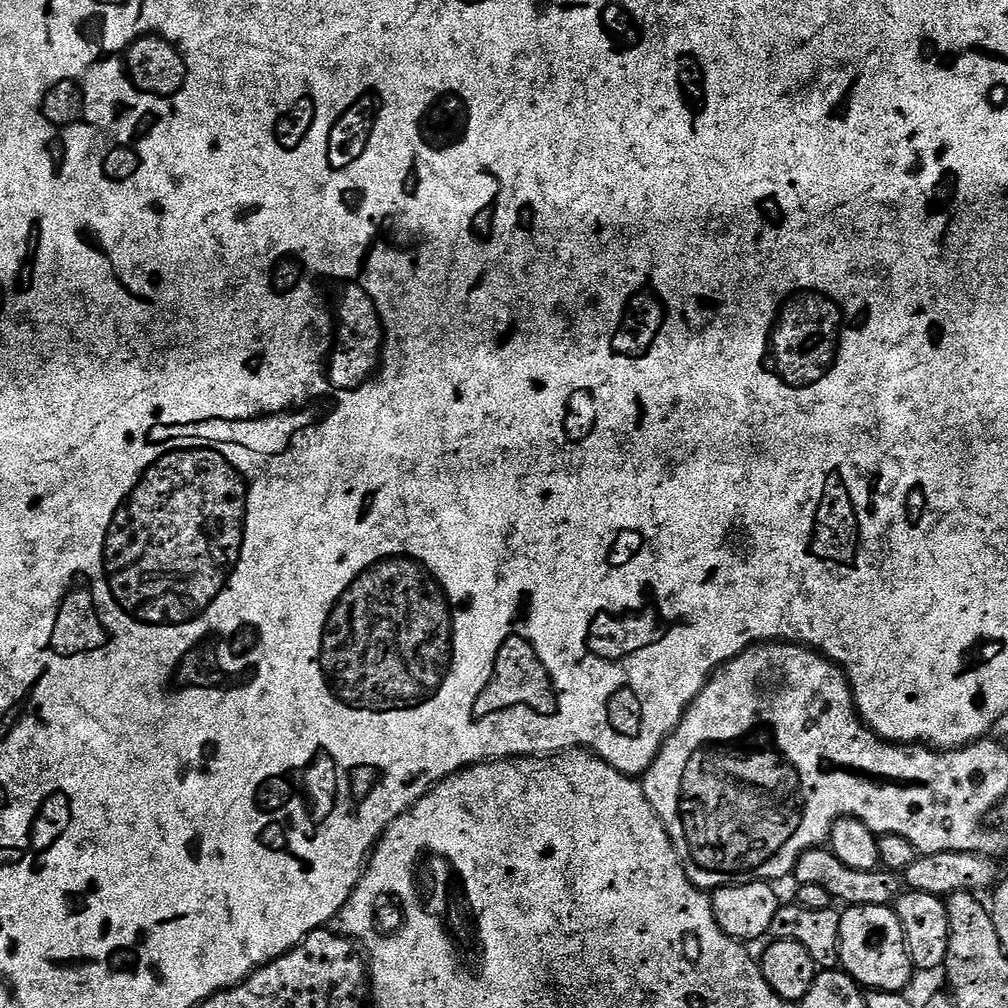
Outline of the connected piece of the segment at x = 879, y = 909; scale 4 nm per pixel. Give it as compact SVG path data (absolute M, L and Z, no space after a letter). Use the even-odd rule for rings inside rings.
M848 906L840 912L840 962L839 967L847 972L861 989L873 992L899 992L910 982L913 974L912 959L908 944L904 941L902 922L889 906Z

